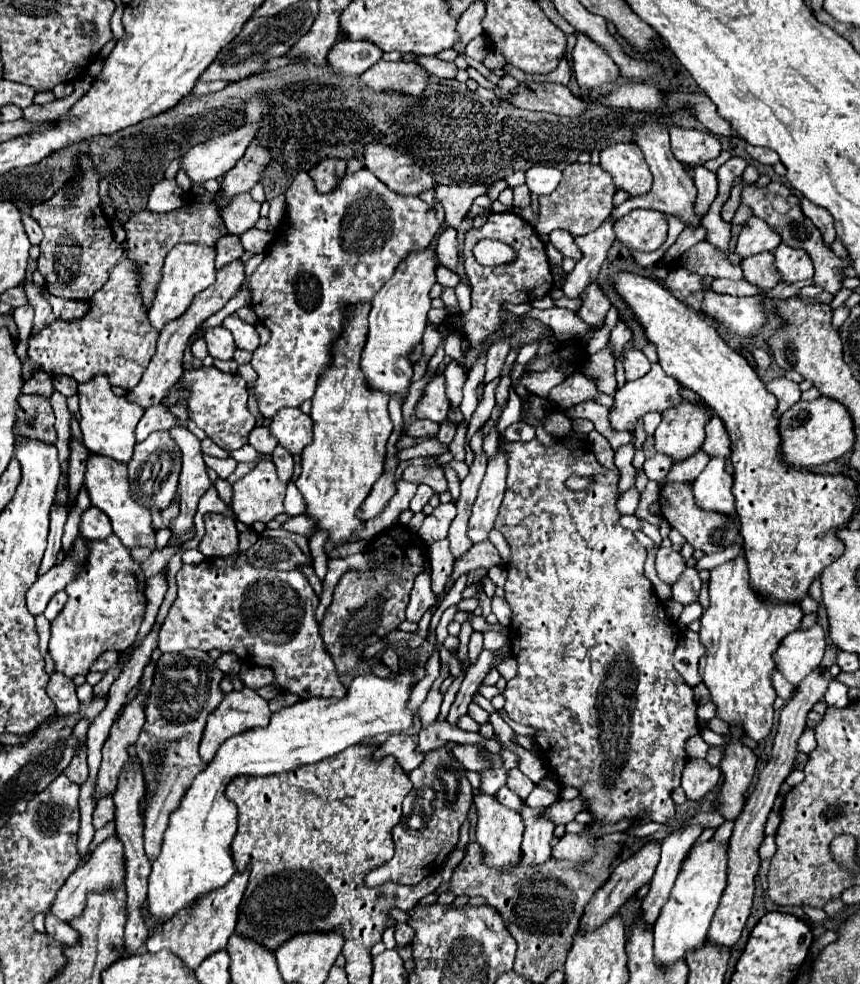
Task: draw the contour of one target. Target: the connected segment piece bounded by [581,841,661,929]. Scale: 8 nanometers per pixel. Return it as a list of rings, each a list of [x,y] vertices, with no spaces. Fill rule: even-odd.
[[[649,841],[639,851],[635,851],[629,859],[625,859],[619,867],[613,869],[609,881],[593,895],[593,899],[585,907],[585,915],[581,919],[583,929],[595,929],[595,927],[603,925],[603,921],[607,921],[611,915],[615,915],[629,897],[633,897],[645,883],[651,881],[651,877],[653,877],[653,873],[657,869],[657,863],[659,863],[659,849],[661,849],[659,841]]]

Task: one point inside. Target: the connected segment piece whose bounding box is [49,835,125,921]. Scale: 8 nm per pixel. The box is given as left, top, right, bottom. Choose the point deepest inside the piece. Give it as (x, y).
(104, 870)

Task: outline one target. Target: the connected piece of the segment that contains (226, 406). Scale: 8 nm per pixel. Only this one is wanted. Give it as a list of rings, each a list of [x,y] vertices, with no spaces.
[[[201,367],[195,371],[185,371],[181,379],[165,393],[163,405],[171,407],[179,403],[179,389],[189,391],[187,397],[187,413],[189,419],[201,427],[207,437],[225,451],[235,451],[247,443],[249,431],[255,427],[255,417],[247,409],[247,389],[245,381],[239,375],[223,373],[217,367]]]

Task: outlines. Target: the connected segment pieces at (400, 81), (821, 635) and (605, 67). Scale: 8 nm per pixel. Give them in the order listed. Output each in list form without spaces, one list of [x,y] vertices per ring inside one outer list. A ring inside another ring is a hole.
[[[383,59],[361,75],[361,79],[375,91],[393,89],[409,95],[421,95],[421,91],[427,87],[429,77],[431,75],[415,63],[405,63],[405,61],[387,63]]]
[[[819,623],[785,635],[775,653],[777,671],[781,671],[783,677],[793,685],[801,683],[815,667],[819,667],[827,645],[825,639],[825,631]]]
[[[577,33],[577,43],[571,53],[577,83],[587,89],[597,89],[603,83],[613,83],[619,77],[619,67],[607,55],[605,47],[591,41],[587,35]]]

